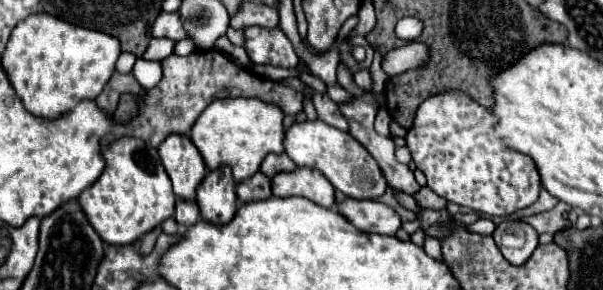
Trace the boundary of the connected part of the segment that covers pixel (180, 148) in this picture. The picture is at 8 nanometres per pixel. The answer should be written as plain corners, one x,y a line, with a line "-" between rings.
168,135
158,145
158,153
172,179
174,195
178,199
194,199
194,191
206,175
206,165
200,151
190,141
190,135

